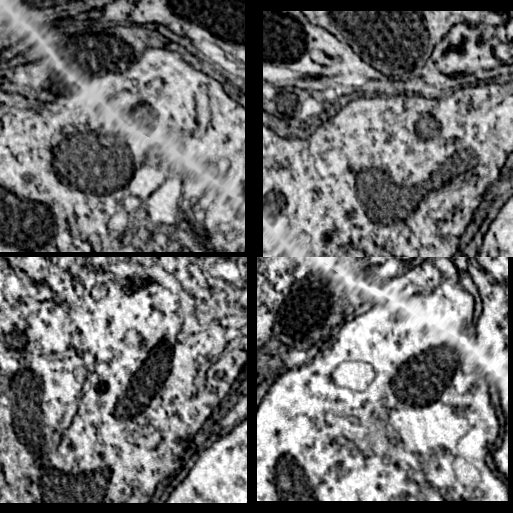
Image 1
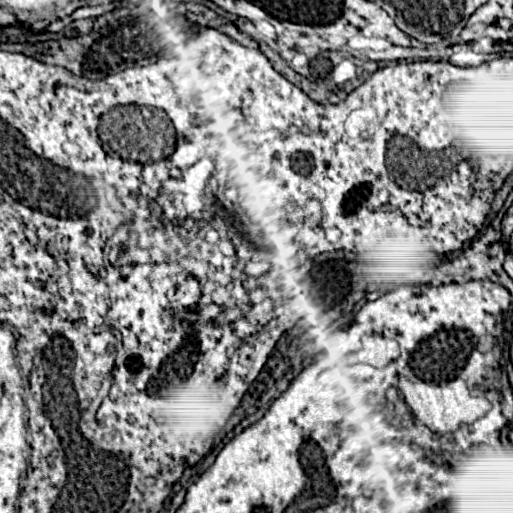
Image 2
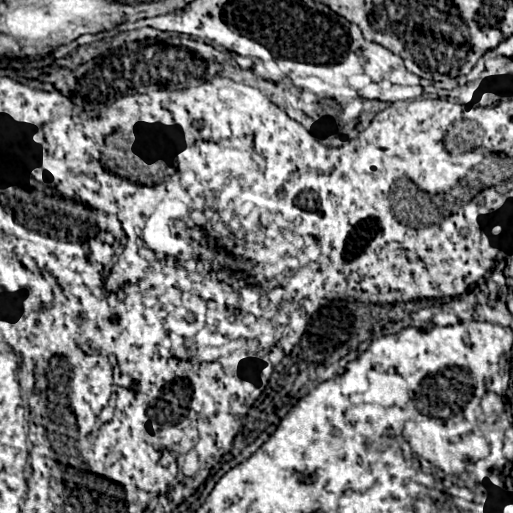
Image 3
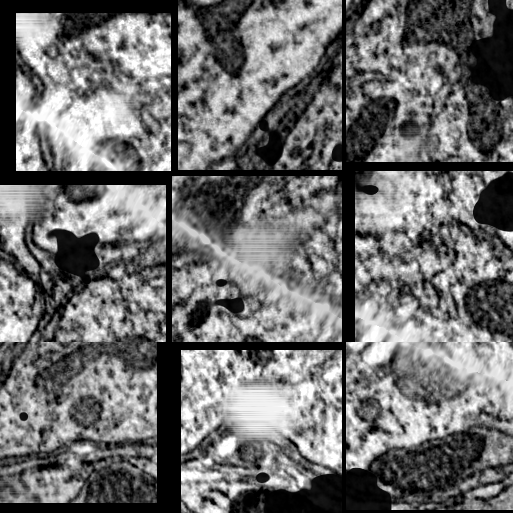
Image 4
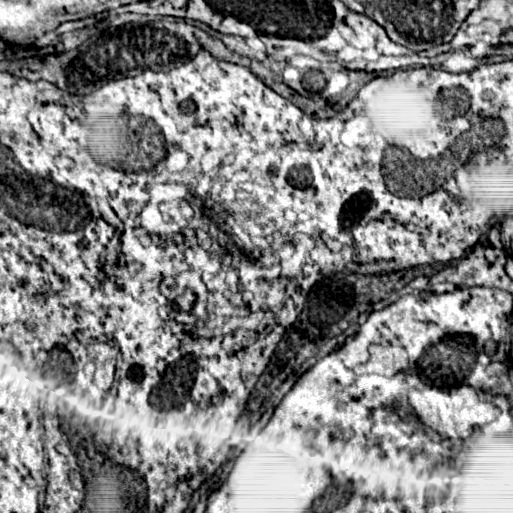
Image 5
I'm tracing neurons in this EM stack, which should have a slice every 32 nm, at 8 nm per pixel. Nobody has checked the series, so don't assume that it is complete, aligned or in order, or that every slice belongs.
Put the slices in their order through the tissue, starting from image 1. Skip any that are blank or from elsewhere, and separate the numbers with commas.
1, 4, 2, 5, 3

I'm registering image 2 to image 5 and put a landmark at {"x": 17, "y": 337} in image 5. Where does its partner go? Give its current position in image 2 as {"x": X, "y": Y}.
{"x": 18, "y": 320}

